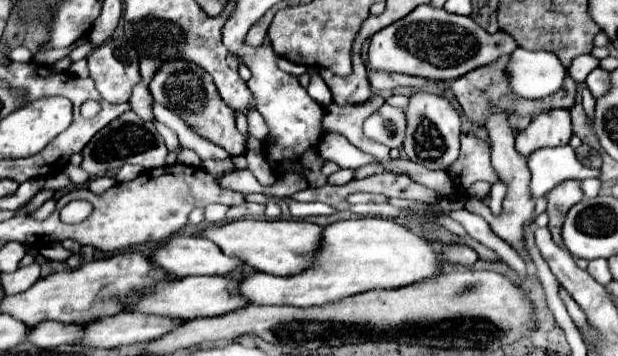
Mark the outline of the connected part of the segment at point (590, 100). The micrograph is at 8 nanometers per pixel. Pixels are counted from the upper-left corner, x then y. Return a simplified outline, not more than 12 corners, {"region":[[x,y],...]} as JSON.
{"region":[[581,82],[582,104],[587,117],[592,120],[596,100],[586,82]]}

